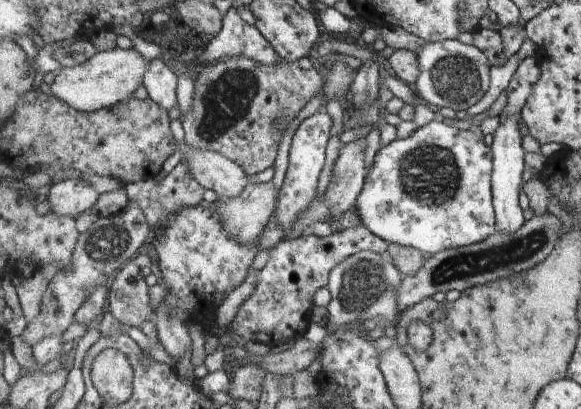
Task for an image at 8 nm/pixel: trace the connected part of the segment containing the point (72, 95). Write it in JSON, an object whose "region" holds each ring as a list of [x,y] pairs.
{"region":[[[138,47],[114,49],[96,52],[87,61],[73,67],[64,67],[56,72],[56,78],[50,88],[54,96],[84,112],[112,108],[118,103],[127,103],[136,90],[142,86],[145,74],[151,67],[153,57],[141,52]]]}

